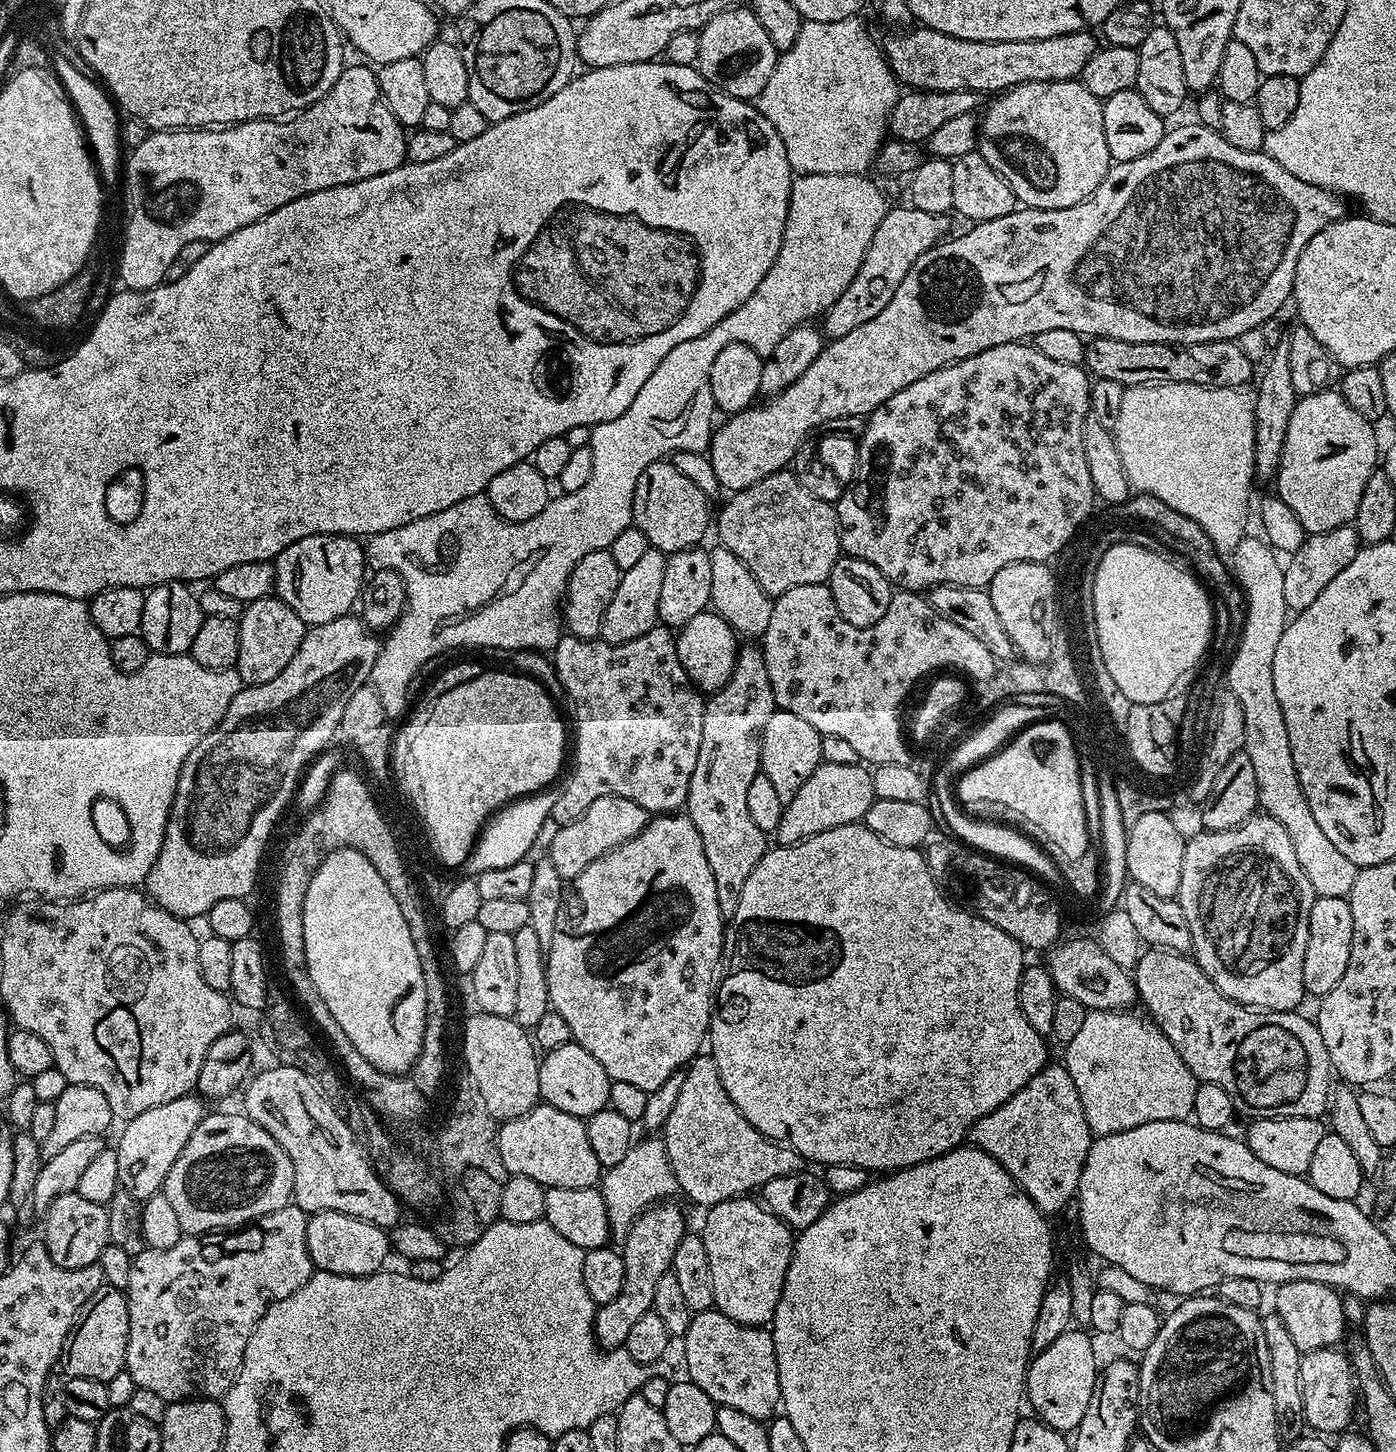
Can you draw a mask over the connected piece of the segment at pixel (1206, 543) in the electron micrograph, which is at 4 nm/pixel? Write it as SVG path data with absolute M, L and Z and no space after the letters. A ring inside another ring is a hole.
M1145 492L1129 495L1122 505L1122 512L1123 515L1130 518L1152 520L1172 532L1175 547L1181 548L1188 555L1189 562L1187 561L1187 563L1190 565L1191 571L1197 577L1207 581L1209 585L1212 583L1224 595L1221 596L1223 603L1227 604L1228 609L1232 612L1230 614L1232 632L1240 633L1244 628L1244 609L1246 607L1244 594L1240 585L1236 583L1225 557L1216 549L1214 542L1206 534L1206 530L1202 530L1202 526L1198 526L1198 522L1194 522L1194 518L1186 518L1186 514L1178 514L1178 510L1174 510L1174 506L1166 506L1166 502L1162 502L1162 498L1154 498Z

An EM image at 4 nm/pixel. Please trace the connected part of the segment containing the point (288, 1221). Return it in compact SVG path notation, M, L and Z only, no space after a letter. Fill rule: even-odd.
M294 1202L288 1203L282 1210L274 1210L270 1214L261 1216L259 1221L251 1226L241 1227L233 1231L232 1236L221 1248L211 1248L199 1236L189 1236L187 1234L180 1237L180 1241L166 1250L145 1247L142 1254L132 1257L130 1266L129 1284L126 1289L128 1298L128 1317L130 1318L130 1330L128 1331L128 1341L126 1342L126 1358L124 1359L125 1369L134 1378L137 1388L151 1390L153 1394L158 1394L158 1398L175 1402L177 1400L195 1400L197 1398L224 1398L228 1391L236 1383L236 1375L242 1371L244 1366L244 1355L246 1354L246 1342L252 1340L254 1326L260 1324L260 1319L268 1315L269 1308L274 1302L294 1294L298 1286L302 1286L312 1277L314 1271L312 1259L306 1250L306 1226L308 1225L309 1213L302 1211Z

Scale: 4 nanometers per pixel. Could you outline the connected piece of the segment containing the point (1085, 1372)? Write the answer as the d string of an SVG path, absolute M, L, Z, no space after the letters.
M1070 1330L1062 1338L1054 1338L1046 1350L1031 1357L1026 1377L1026 1400L1036 1407L1035 1415L1051 1428L1071 1433L1082 1422L1086 1406L1096 1393L1098 1367L1094 1360L1091 1335L1084 1330Z

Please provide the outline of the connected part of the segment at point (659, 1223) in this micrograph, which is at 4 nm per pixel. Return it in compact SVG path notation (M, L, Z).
M657 1202L647 1208L641 1216L628 1227L628 1235L623 1237L622 1255L626 1266L626 1282L622 1282L622 1294L614 1298L614 1302L599 1305L594 1318L594 1326L590 1330L596 1336L601 1348L622 1348L626 1342L626 1334L642 1319L642 1314L652 1311L654 1290L657 1283L672 1267L674 1250L678 1250L678 1242L686 1234L684 1216L676 1202Z

